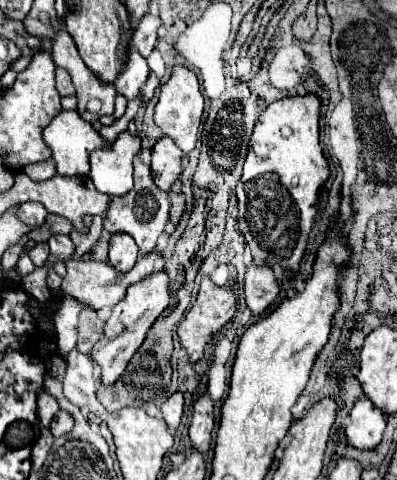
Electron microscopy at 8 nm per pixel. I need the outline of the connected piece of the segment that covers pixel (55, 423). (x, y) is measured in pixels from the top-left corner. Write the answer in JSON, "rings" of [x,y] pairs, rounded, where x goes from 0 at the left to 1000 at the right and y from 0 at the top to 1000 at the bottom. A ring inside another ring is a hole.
{"rings":[[[151,854],[151,858],[131,871],[131,879],[126,879],[126,900],[131,900],[131,908],[141,908],[141,913],[146,913],[146,908],[156,908],[156,904],[176,900],[176,896],[181,896],[181,888],[186,888],[181,867]]]}

